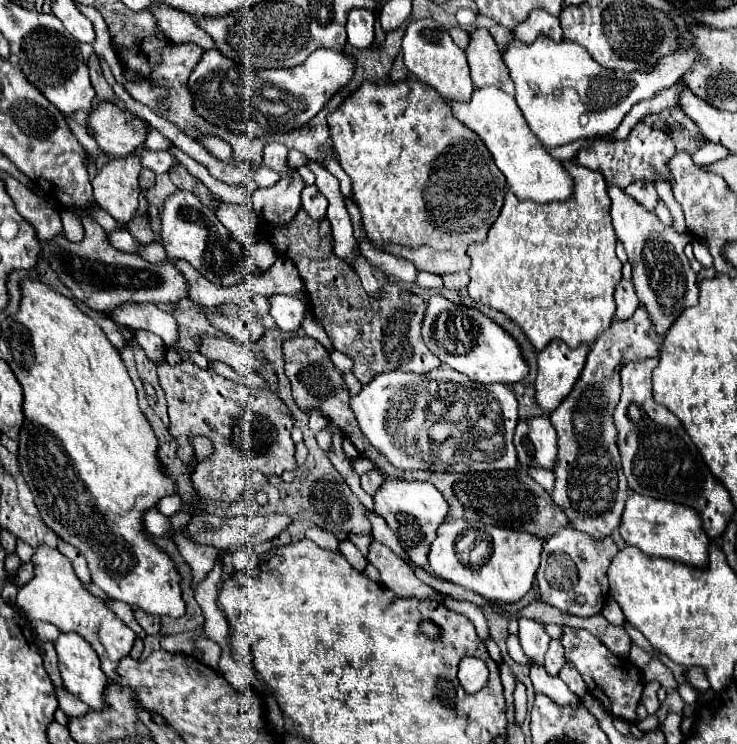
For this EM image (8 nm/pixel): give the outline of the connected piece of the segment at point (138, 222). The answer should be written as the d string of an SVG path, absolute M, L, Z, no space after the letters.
M148 214L145 216L135 216L128 223L127 227L130 233L141 245L150 243L155 239L154 233L150 228Z

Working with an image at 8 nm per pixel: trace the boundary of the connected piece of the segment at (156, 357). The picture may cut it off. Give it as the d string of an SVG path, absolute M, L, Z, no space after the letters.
M140 329L140 332L138 330L134 330L134 334L135 339L143 348L150 360L152 360L156 365L166 362L166 347L158 335L142 329Z

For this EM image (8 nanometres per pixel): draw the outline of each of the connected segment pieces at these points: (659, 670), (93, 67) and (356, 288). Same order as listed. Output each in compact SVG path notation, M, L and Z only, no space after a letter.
M650 660L650 662L642 668L642 678L644 678L644 682L658 680L660 686L666 690L678 688L678 682L674 680L672 672L670 672L670 670L660 662L660 660Z
M92 54L92 56L88 58L88 70L90 70L90 78L92 78L92 86L94 86L94 90L96 90L96 96L98 96L100 100L104 100L104 102L114 100L114 90L112 90L110 84L104 80L96 54Z
M302 208L296 216L280 226L266 224L264 238L274 246L280 256L294 262L304 280L312 314L322 324L326 334L332 338L334 348L354 360L352 374L362 382L370 382L382 372L402 370L424 374L440 368L438 356L434 356L422 342L422 320L426 314L426 302L422 296L404 290L396 282L382 286L380 296L372 298L364 288L350 264L334 256L332 228L330 222L312 220Z

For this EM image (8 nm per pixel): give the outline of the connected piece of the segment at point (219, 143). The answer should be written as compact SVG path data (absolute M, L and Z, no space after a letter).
M206 136L206 140L202 142L202 146L204 146L206 150L210 150L216 158L224 160L224 162L232 162L232 160L234 160L234 158L232 158L232 148L230 148L224 140L214 140L212 136Z

